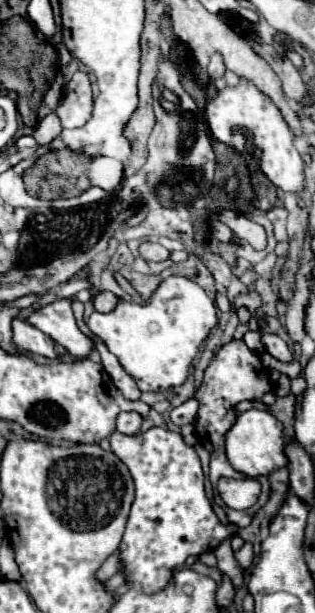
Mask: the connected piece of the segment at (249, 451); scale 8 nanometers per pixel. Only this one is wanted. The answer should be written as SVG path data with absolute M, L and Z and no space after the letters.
M249 409L241 415L237 415L233 427L225 435L225 453L229 463L249 475L249 477L259 477L259 475L269 475L281 467L287 465L285 453L283 453L283 425L269 415L267 411L261 409Z

